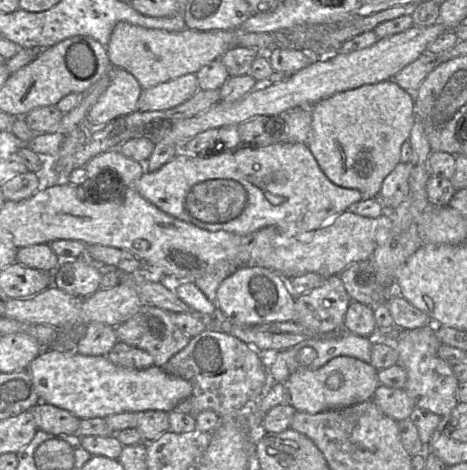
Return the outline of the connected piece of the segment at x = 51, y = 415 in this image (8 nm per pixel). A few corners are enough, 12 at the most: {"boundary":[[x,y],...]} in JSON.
{"boundary":[[39,402],[32,412],[38,430],[73,435],[79,418]]}

